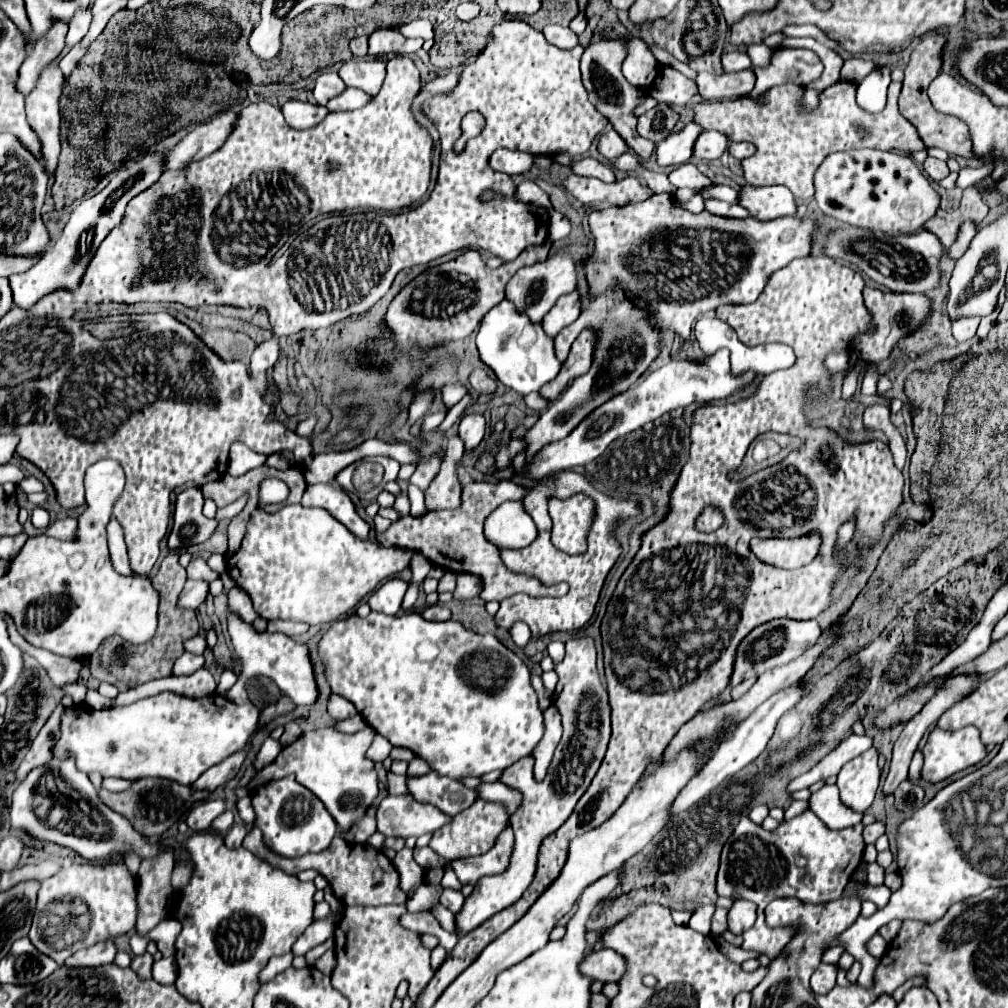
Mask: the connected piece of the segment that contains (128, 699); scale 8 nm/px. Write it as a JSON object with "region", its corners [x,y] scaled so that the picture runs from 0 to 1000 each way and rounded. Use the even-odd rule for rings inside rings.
{"region":[[[201,662],[189,670],[169,671],[137,680],[125,688],[119,688],[113,693],[113,699],[127,699],[127,697],[133,697],[141,691],[157,689],[159,686],[170,686],[185,691],[204,691],[208,688],[213,688],[214,682],[211,670]]]}

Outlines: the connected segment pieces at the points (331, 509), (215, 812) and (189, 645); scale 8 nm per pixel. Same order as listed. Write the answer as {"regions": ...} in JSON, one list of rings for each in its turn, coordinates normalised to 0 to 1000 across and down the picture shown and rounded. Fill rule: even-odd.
{"regions":[[[[308,481],[302,487],[300,501],[323,505],[331,515],[335,515],[355,535],[363,535],[365,529],[367,529],[367,521],[355,513],[353,505],[351,505],[351,499],[343,491],[343,487],[339,487],[337,483],[331,483],[331,481]]],[[[204,795],[204,797],[196,797],[188,803],[185,816],[190,824],[206,824],[210,814],[220,809],[224,805],[222,795]]],[[[196,628],[192,634],[188,634],[188,636],[183,638],[183,644],[188,646],[188,648],[198,648],[198,650],[200,650],[202,644],[204,644],[204,634]]]]}

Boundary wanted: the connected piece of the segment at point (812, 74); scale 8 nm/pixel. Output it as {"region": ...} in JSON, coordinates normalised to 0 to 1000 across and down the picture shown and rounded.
{"region":[[[772,49],[760,66],[748,66],[746,70],[750,74],[750,84],[740,96],[758,102],[758,94],[764,86],[778,82],[802,84],[812,78],[815,74],[815,63],[802,49]]]}

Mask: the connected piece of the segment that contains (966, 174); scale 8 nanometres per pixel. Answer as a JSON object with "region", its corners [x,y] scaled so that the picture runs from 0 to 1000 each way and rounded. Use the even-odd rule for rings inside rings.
{"region":[[[976,163],[969,167],[957,166],[950,172],[948,179],[948,186],[958,188],[966,182],[975,179],[978,175],[982,174],[985,169],[983,163]]]}

